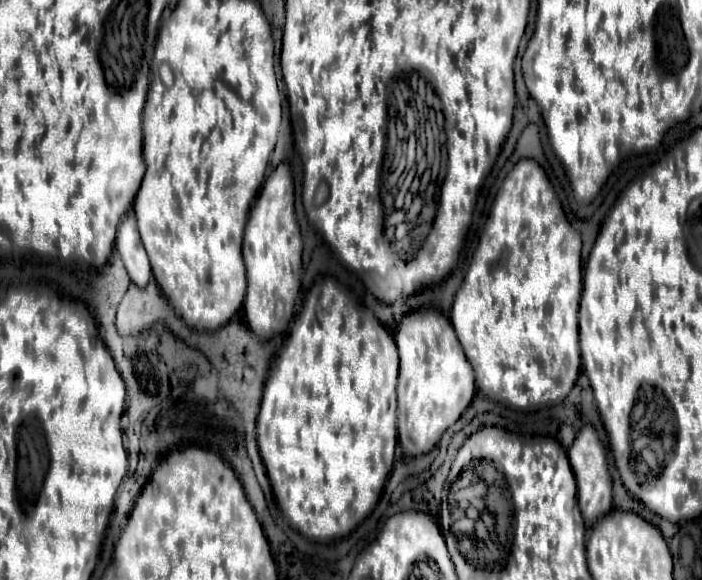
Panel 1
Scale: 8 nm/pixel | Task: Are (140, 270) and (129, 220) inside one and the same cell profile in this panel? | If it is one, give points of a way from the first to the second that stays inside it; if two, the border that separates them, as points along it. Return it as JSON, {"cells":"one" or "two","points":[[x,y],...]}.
{"cells":"one","points":[[131,265]]}

